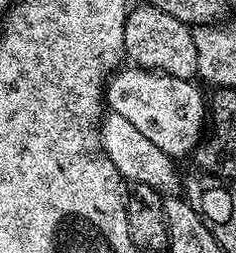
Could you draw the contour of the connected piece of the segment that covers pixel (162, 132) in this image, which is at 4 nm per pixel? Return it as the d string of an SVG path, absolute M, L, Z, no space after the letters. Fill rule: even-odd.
M123 66L106 81L105 104L108 109L141 130L153 146L172 158L190 157L205 132L205 94L198 83L173 78L164 72L150 72L138 66Z

